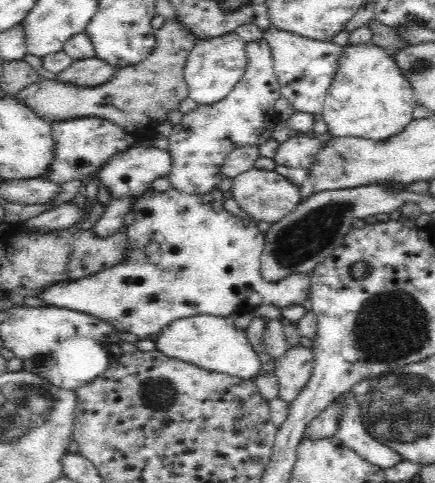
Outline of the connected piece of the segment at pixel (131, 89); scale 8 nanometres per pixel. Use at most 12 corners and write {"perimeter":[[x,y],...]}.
{"perimeter":[[175,20],[151,55],[95,87],[41,79],[16,97],[41,119],[109,120],[154,140],[188,97],[196,37]]}

